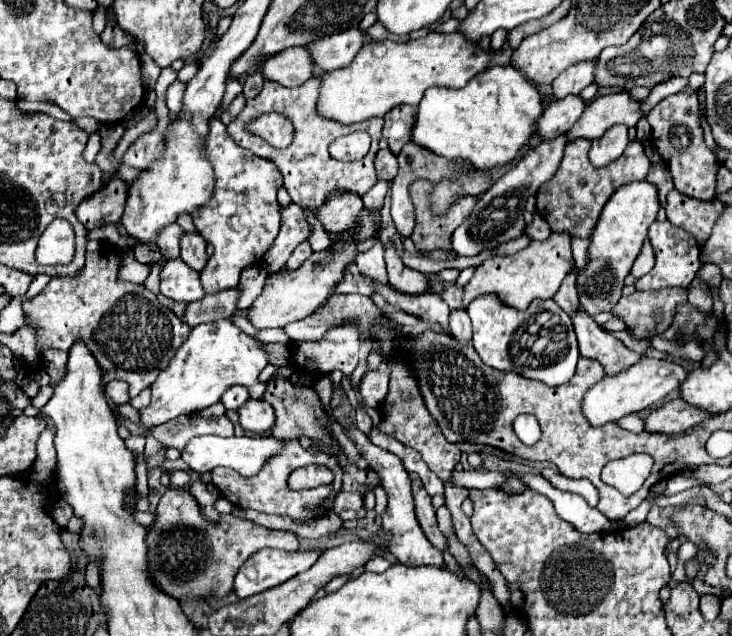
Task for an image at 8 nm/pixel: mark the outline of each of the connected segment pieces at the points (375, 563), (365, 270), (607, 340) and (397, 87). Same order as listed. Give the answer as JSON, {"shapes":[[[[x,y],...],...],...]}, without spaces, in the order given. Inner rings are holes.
{"shapes":[[[[378,556],[366,563],[365,570],[367,570],[367,572],[385,572],[385,570],[389,569],[392,565],[393,563],[387,559]]],[[[377,242],[369,252],[363,252],[361,258],[355,262],[361,274],[375,278],[379,282],[387,280],[387,270],[385,270],[385,260],[383,260],[383,246]]],[[[579,310],[573,316],[573,326],[575,326],[577,340],[579,340],[581,356],[597,358],[603,364],[607,376],[615,376],[645,358],[643,354],[629,350],[621,340],[617,340],[609,332],[605,332],[583,310]]],[[[429,32],[423,38],[409,42],[367,42],[357,58],[345,70],[333,70],[321,76],[321,94],[317,112],[325,118],[333,118],[345,124],[363,122],[373,116],[385,116],[389,110],[401,104],[417,106],[423,98],[423,92],[431,86],[445,88],[463,88],[471,78],[489,68],[493,60],[493,50],[485,50],[479,42],[471,42],[461,32],[443,34]]]]}

